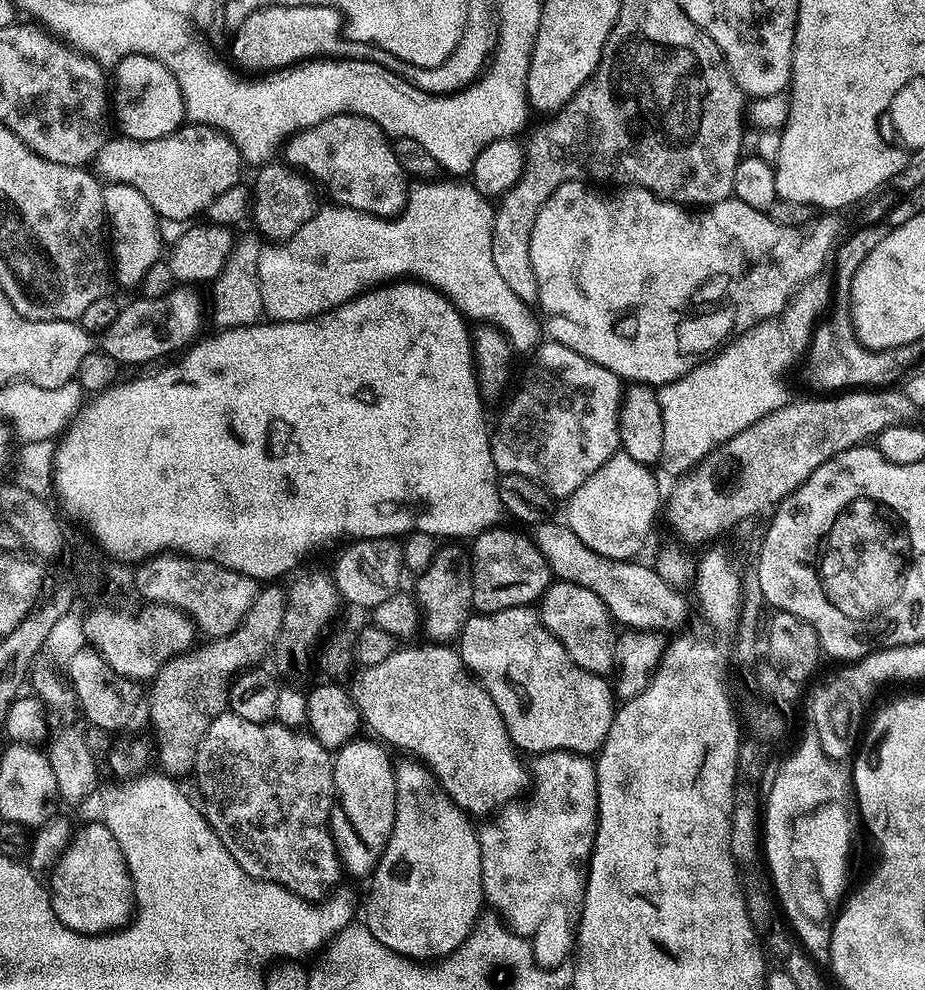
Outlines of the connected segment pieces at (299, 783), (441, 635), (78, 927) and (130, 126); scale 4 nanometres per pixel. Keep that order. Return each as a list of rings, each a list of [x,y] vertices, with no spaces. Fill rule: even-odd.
[[[230,710],[223,712],[222,715],[214,718],[214,722],[210,722],[210,730],[206,730],[200,749],[197,750],[194,777],[196,776],[196,784],[200,787],[200,796],[204,799],[202,811],[208,818],[208,824],[218,834],[222,846],[226,846],[226,850],[230,850],[234,862],[238,862],[238,866],[242,866],[242,870],[246,870],[246,874],[250,874],[250,878],[277,884],[289,889],[296,896],[316,902],[323,899],[332,889],[335,889],[341,883],[340,876],[342,877],[340,855],[336,853],[336,844],[332,841],[330,827],[336,795],[334,774],[332,773],[334,756],[329,749],[323,748],[318,743],[315,736],[311,734],[303,736],[304,734],[303,731],[287,728],[285,724],[279,722],[269,722],[267,724],[246,722],[246,718],[238,718],[238,714],[234,714]]]
[[[448,542],[437,547],[434,562],[425,572],[415,577],[414,599],[422,617],[422,632],[432,642],[452,642],[466,626],[472,607],[472,557],[467,547],[459,548],[459,543]]]
[[[102,822],[88,824],[73,837],[71,845],[51,869],[50,895],[54,914],[70,930],[87,936],[102,936],[128,927],[136,906],[128,860]]]
[[[134,54],[133,56],[124,57],[119,64],[115,65],[114,72],[116,72],[116,80],[114,76],[114,83],[110,88],[110,104],[114,109],[115,123],[116,120],[118,123],[120,123],[119,131],[123,133],[123,135],[128,136],[132,140],[153,140],[154,138],[168,136],[171,132],[175,132],[177,128],[181,127],[181,125],[185,123],[186,117],[184,114],[184,99],[182,98],[182,92],[176,82],[175,76],[173,76],[172,72],[169,71],[168,68],[164,67],[164,65],[158,63],[158,61],[156,61],[154,58],[150,58],[149,56]]]

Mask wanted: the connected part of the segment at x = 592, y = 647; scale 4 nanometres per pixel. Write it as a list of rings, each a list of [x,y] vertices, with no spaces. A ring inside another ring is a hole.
[[[565,580],[549,584],[548,589],[538,601],[538,611],[542,622],[562,642],[566,654],[578,666],[591,672],[608,674],[617,667],[618,628],[614,623],[613,613],[586,586],[571,584]]]

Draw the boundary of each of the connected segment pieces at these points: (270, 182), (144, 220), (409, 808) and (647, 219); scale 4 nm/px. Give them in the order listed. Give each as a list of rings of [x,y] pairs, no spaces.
[[[269,162],[259,169],[254,183],[254,203],[251,219],[256,220],[255,231],[272,242],[288,240],[306,222],[314,218],[322,207],[316,197],[317,185],[303,171],[287,162]]]
[[[105,183],[103,189],[104,214],[107,227],[110,229],[110,260],[114,265],[114,280],[115,283],[117,280],[124,288],[135,289],[146,274],[146,270],[150,270],[150,266],[154,266],[154,262],[162,258],[162,248],[160,252],[161,221],[150,206],[150,202],[146,202],[146,198],[142,198],[142,194],[138,194],[138,190],[134,190],[129,184]]]
[[[406,758],[395,765],[396,770],[396,817],[394,818],[394,826],[392,833],[388,836],[388,841],[384,847],[382,858],[378,862],[376,871],[370,877],[372,883],[372,893],[368,896],[368,905],[362,908],[362,923],[365,928],[370,930],[370,934],[374,934],[374,938],[378,938],[378,942],[382,942],[384,948],[394,950],[403,956],[411,956],[413,960],[421,962],[432,962],[441,956],[449,956],[456,948],[461,946],[467,936],[472,932],[477,921],[482,916],[482,910],[485,907],[484,887],[482,886],[482,854],[480,853],[480,838],[477,829],[472,828],[473,821],[470,819],[469,813],[459,808],[456,803],[445,794],[444,789],[436,781],[436,775],[432,772],[427,764],[416,758]]]
[[[571,180],[562,186],[558,186],[558,190],[554,190],[554,194],[550,194],[550,198],[546,198],[546,202],[542,206],[542,210],[538,210],[538,218],[534,218],[534,230],[530,234],[530,262],[534,270],[534,278],[538,282],[538,294],[536,300],[540,304],[539,311],[545,312],[548,315],[548,324],[546,320],[546,332],[551,339],[558,341],[562,346],[566,346],[570,350],[574,350],[578,354],[582,354],[582,358],[590,358],[590,362],[598,362],[598,366],[606,366],[606,370],[610,370],[616,376],[620,377],[624,382],[639,382],[649,386],[661,386],[674,382],[676,379],[682,378],[693,367],[699,364],[702,358],[707,357],[709,354],[715,353],[733,335],[739,334],[750,330],[755,324],[762,323],[763,320],[772,317],[779,317],[783,308],[787,304],[787,300],[791,298],[792,292],[796,288],[806,283],[812,276],[819,276],[825,271],[824,263],[829,263],[831,256],[835,253],[838,245],[841,243],[842,237],[845,235],[844,224],[839,220],[839,215],[836,214],[817,214],[813,216],[810,222],[806,222],[802,226],[782,226],[778,222],[774,222],[768,217],[767,212],[759,212],[754,210],[754,206],[746,206],[746,202],[729,198],[718,202],[717,204],[710,204],[701,207],[699,210],[689,210],[683,204],[676,204],[673,200],[663,200],[661,196],[656,196],[649,188],[637,188],[635,186],[624,186],[619,190],[620,192],[612,192],[609,196],[603,196],[591,183],[583,180]]]

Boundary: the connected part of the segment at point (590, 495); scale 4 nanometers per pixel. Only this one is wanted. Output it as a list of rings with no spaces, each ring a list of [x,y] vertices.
[[[616,452],[606,462],[602,464],[586,480],[582,486],[567,499],[565,523],[568,528],[574,530],[574,534],[582,539],[582,542],[595,553],[611,560],[633,559],[644,546],[646,538],[649,536],[656,514],[662,508],[662,496],[660,500],[660,484],[654,476],[655,472],[649,465],[635,462],[634,458],[623,452]]]

